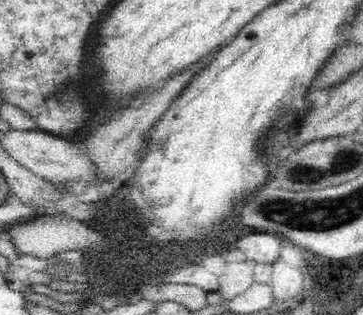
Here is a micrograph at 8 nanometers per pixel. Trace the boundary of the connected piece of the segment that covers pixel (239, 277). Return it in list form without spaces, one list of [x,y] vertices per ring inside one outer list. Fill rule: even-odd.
[[[228,263],[224,273],[218,277],[223,299],[234,299],[234,297],[245,293],[254,282],[254,271],[248,263]]]

